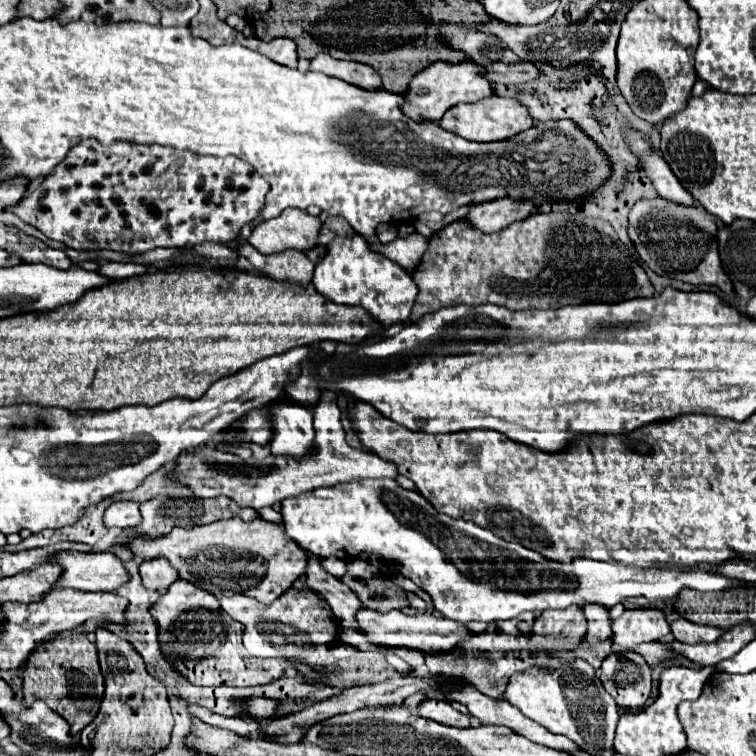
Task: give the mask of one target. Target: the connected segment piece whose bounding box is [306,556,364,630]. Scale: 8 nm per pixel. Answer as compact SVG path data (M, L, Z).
M316 556L308 558L306 582L308 582L310 590L318 592L330 604L330 608L332 608L332 612L334 612L334 616L342 628L352 628L352 630L358 628L356 612L364 608L362 602L338 578L324 572L320 566L320 558L316 558Z

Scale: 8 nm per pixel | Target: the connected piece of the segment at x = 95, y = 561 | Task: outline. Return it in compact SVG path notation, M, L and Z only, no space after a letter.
M62 552L50 562L64 568L54 584L56 588L74 588L86 592L114 592L130 580L124 562L112 552Z

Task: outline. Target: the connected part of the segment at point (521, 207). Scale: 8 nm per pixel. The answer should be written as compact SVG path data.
M498 198L498 202L484 202L472 206L468 212L468 220L474 228L490 234L510 226L516 220L524 220L532 214L534 204L530 200L514 200L514 198Z

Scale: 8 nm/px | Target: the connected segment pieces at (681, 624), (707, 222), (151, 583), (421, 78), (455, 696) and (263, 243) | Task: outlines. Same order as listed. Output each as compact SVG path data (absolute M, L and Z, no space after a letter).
M684 618L674 620L670 624L670 632L678 642L684 642L684 644L700 644L700 642L710 644L710 642L716 642L722 636L722 630L718 630L718 628L698 626L698 624L692 624Z
M662 196L640 198L628 214L628 236L640 260L658 276L688 282L694 286L718 286L724 294L732 294L718 256L718 222L702 206L682 206Z
M152 558L150 562L140 564L140 576L146 588L164 594L170 584L178 580L178 570L174 570L170 562L166 562L166 558Z
M436 62L430 64L426 70L418 72L416 78L412 78L408 92L404 96L402 112L412 118L414 122L440 122L444 112L452 108L458 102L476 102L482 98L492 96L492 84L480 76L482 66L474 62L460 62L460 64L444 64Z
M466 686L466 690L442 690L442 698L444 698L444 700L456 700L456 702L462 702L462 704L468 708L470 716L478 718L478 722L480 722L480 724L506 726L506 728L514 730L516 734L520 734L520 736L524 736L524 738L528 738L528 740L532 740L532 742L536 742L536 744L544 744L544 746L548 746L548 748L566 750L566 752L580 752L580 750L578 750L578 746L574 746L574 742L568 742L568 738L566 738L566 736L550 734L544 726L538 726L534 720L526 718L526 716L524 716L520 710L516 710L510 702L506 702L506 700L494 700L494 698L488 698L488 696L484 696L482 692L478 692L474 686Z
M288 208L278 218L260 222L248 242L262 254L276 254L288 248L308 252L318 244L320 232L318 216L310 216L304 210Z

